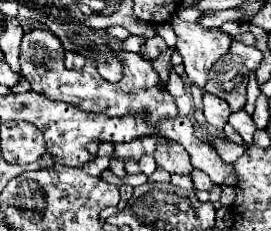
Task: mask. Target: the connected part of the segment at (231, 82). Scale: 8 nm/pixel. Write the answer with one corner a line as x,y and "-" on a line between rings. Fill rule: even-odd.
226,53
212,65
208,73
206,91
226,99
232,105
232,111
238,111
246,105
246,85
248,85
248,67
240,57

